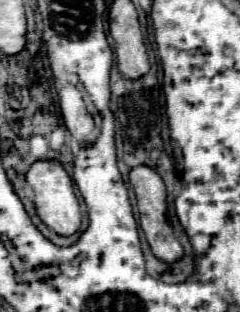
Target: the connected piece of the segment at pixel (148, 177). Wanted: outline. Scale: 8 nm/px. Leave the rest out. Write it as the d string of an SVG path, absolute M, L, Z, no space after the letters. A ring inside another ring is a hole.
M139 165L133 167L129 173L129 183L135 189L135 197L137 197L137 207L139 207L139 215L141 215L141 229L151 245L151 251L157 259L165 261L165 263L175 263L183 257L183 247L181 243L175 239L171 225L165 219L165 211L167 211L167 195L165 195L165 183L163 179L147 165Z

